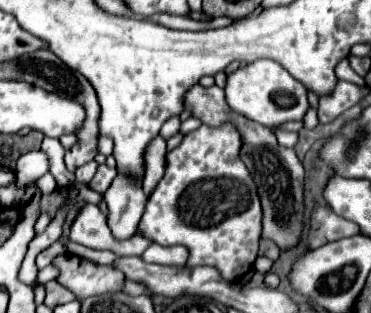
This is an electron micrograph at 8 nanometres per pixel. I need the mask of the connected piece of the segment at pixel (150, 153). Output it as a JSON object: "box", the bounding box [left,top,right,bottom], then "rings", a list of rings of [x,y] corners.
{"box":[142,134,166,196],"rings":[[[158,134],[144,152],[144,178],[142,188],[150,196],[166,170],[166,140]]]}

